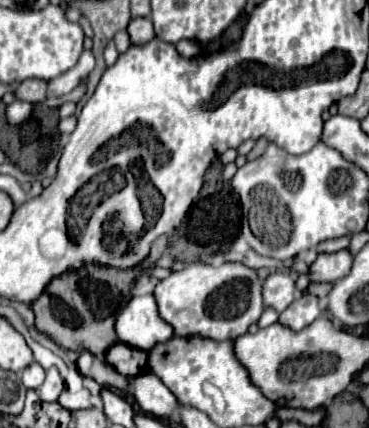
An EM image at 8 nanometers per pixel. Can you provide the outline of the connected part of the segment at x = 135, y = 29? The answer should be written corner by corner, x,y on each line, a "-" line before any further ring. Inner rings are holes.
131,19
129,21
129,27
127,27
127,33
129,33
129,39
131,39
131,45
143,45
147,41
151,41
155,37
155,31
153,31
153,23
149,19

